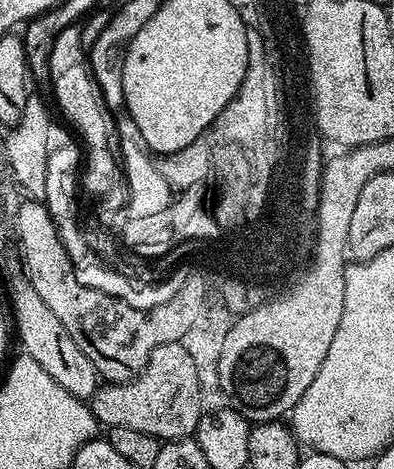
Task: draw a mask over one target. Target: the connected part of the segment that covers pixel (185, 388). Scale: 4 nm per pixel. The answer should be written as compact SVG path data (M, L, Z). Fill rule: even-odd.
M181 342L161 344L161 348L153 348L153 356L149 356L145 368L130 382L100 385L89 399L89 405L96 422L103 428L134 428L160 440L192 437L203 415L193 356Z

